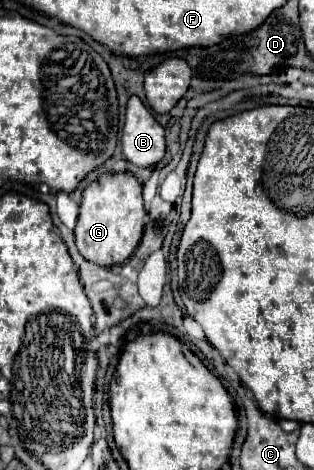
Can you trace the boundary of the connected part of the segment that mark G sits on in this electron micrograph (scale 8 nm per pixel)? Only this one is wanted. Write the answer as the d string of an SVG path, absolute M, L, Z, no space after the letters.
M129 172L103 174L83 192L75 228L77 250L85 260L93 264L105 268L119 266L127 262L135 252L135 248L139 246L143 236L143 220L145 220L145 208L143 208L139 180Z

